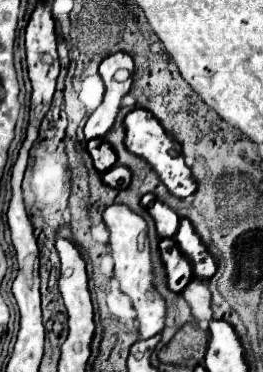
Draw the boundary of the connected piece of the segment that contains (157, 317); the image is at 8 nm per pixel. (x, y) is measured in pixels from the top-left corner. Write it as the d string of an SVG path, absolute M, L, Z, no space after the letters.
M114 204L106 208L102 218L110 232L108 244L110 244L112 258L114 258L114 280L118 280L120 290L132 300L140 336L152 338L164 328L166 302L152 286L152 264L150 264L150 248L146 242L146 222L138 214L134 214L130 208L126 208L124 204Z

